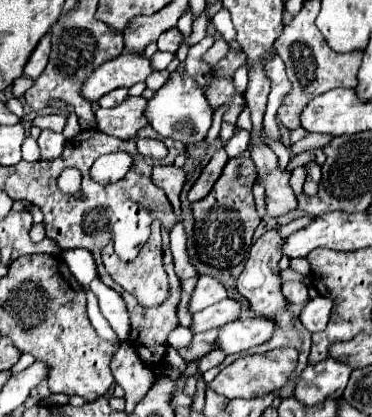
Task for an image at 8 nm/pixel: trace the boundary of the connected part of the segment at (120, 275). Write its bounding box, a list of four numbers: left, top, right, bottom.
[104,220,170,306]

